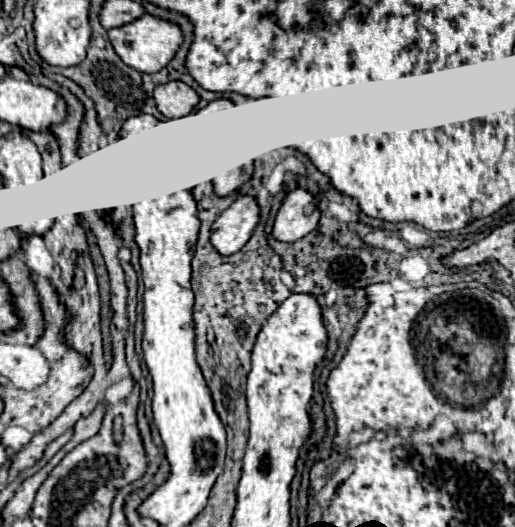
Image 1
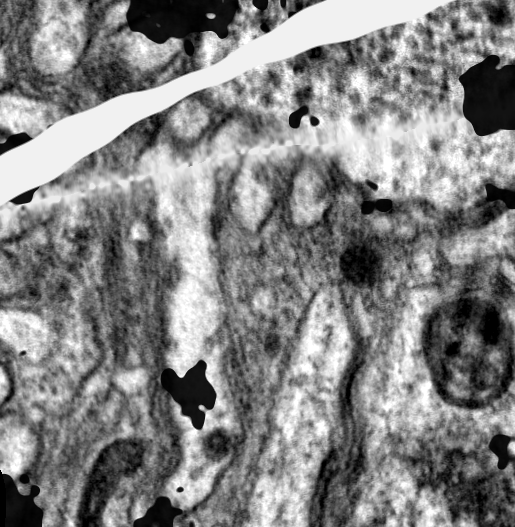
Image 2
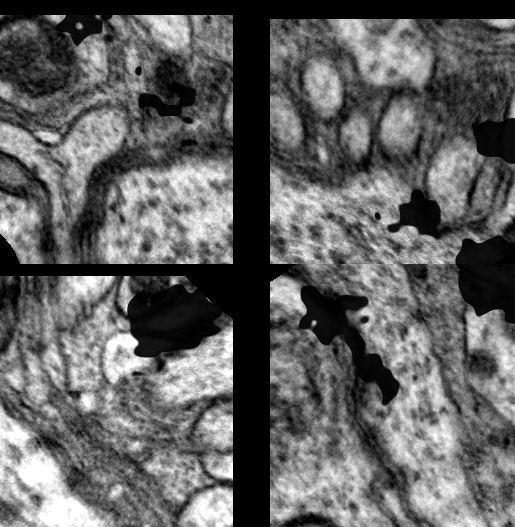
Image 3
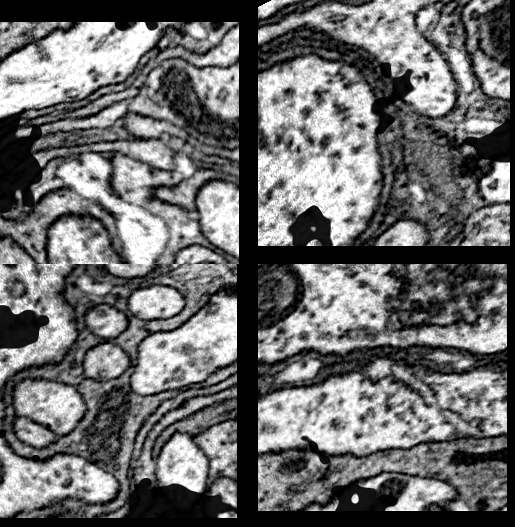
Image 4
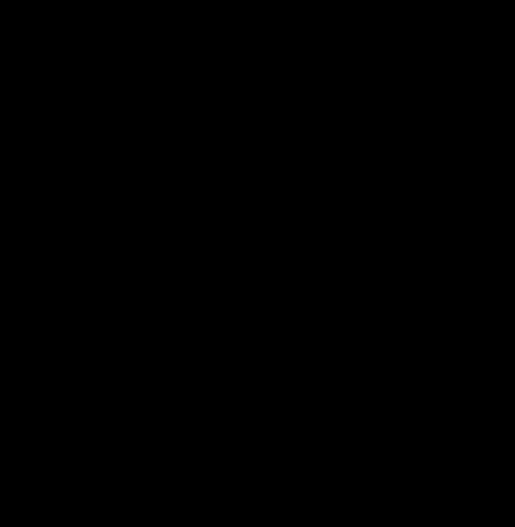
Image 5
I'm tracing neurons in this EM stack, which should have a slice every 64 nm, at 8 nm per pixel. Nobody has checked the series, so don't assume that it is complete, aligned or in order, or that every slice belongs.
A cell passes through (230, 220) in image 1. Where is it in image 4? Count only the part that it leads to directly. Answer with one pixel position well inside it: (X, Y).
(152, 302)

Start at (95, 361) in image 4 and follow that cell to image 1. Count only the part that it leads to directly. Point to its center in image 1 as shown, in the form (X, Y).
(176, 100)

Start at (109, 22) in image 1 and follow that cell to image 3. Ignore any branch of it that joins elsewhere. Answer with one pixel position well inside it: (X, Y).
(481, 196)

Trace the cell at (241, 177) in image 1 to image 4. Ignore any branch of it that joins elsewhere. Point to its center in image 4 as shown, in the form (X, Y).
(105, 320)

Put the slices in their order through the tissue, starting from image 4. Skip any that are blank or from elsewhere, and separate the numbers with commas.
4, 3, 2, 1

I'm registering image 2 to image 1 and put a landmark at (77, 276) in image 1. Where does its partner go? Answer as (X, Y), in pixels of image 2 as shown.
(78, 255)

